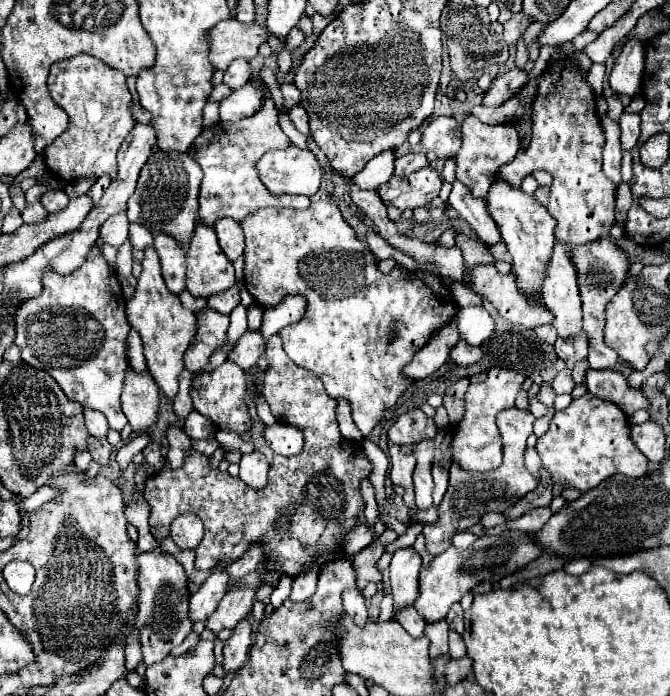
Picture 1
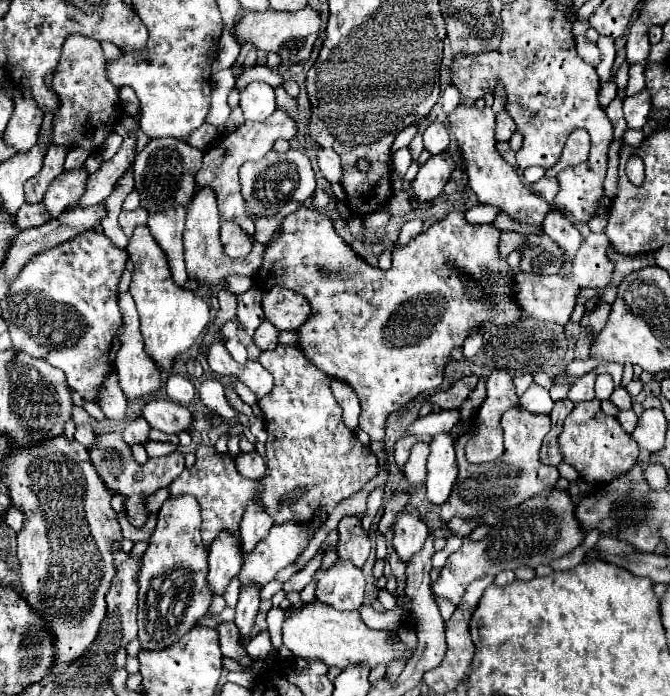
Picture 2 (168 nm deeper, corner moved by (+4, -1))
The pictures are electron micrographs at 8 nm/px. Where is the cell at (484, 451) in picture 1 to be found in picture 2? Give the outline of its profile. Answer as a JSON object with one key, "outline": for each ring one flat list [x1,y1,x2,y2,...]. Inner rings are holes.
{"outline":[[494,371,488,377,488,397,476,413,478,431,466,445,466,459,470,463,496,461,504,453,500,417,510,407,518,407,520,399,516,395,512,377,506,371]]}

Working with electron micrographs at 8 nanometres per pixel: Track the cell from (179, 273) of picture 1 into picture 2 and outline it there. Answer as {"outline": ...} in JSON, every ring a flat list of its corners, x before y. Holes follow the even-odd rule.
{"outline":[[174,205,166,211,158,211,148,217,148,227,150,227,154,239,158,241,158,245,168,255,172,275,178,283,188,281,188,273,184,267,184,257,182,257,184,215,186,215,186,209,182,205]]}

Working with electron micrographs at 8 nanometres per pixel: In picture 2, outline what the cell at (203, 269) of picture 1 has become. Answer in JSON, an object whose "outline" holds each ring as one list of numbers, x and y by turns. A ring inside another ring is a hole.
{"outline":[[210,187,206,189,198,189,196,195,188,201,186,205,186,229,184,229,184,257,186,257,186,271,190,279,196,279,208,287,220,287,228,275,238,273,238,275,248,275,254,277,258,273,258,265,262,265,262,253,264,253,264,245,262,243,254,243,252,253,246,259,238,259,238,261,230,261,224,251,222,251,222,243,220,243,220,215,218,215,218,207,216,207,216,197,214,191]]}

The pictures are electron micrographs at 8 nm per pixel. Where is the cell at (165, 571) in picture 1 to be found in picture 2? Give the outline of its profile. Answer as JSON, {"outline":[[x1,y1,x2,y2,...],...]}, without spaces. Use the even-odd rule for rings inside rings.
{"outline":[[182,495,182,497,170,497,164,501,164,505,158,511,158,525,156,531,150,537,150,547,144,553,144,561,140,567,140,591,138,591,138,639,142,649,166,649,172,643,176,643,182,635,186,635,196,621,208,613,212,603,210,585,206,585,206,573,208,573,208,549,202,545,200,537,200,505,194,497]]}

